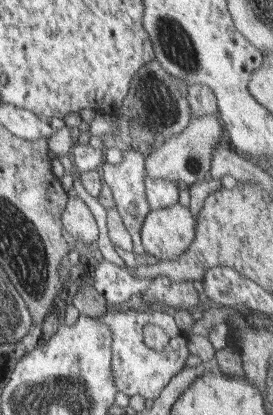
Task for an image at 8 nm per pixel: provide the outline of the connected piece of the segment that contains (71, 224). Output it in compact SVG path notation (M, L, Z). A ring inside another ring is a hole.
M68 195L68 204L61 215L63 228L79 243L95 243L98 226L86 203L76 196Z

